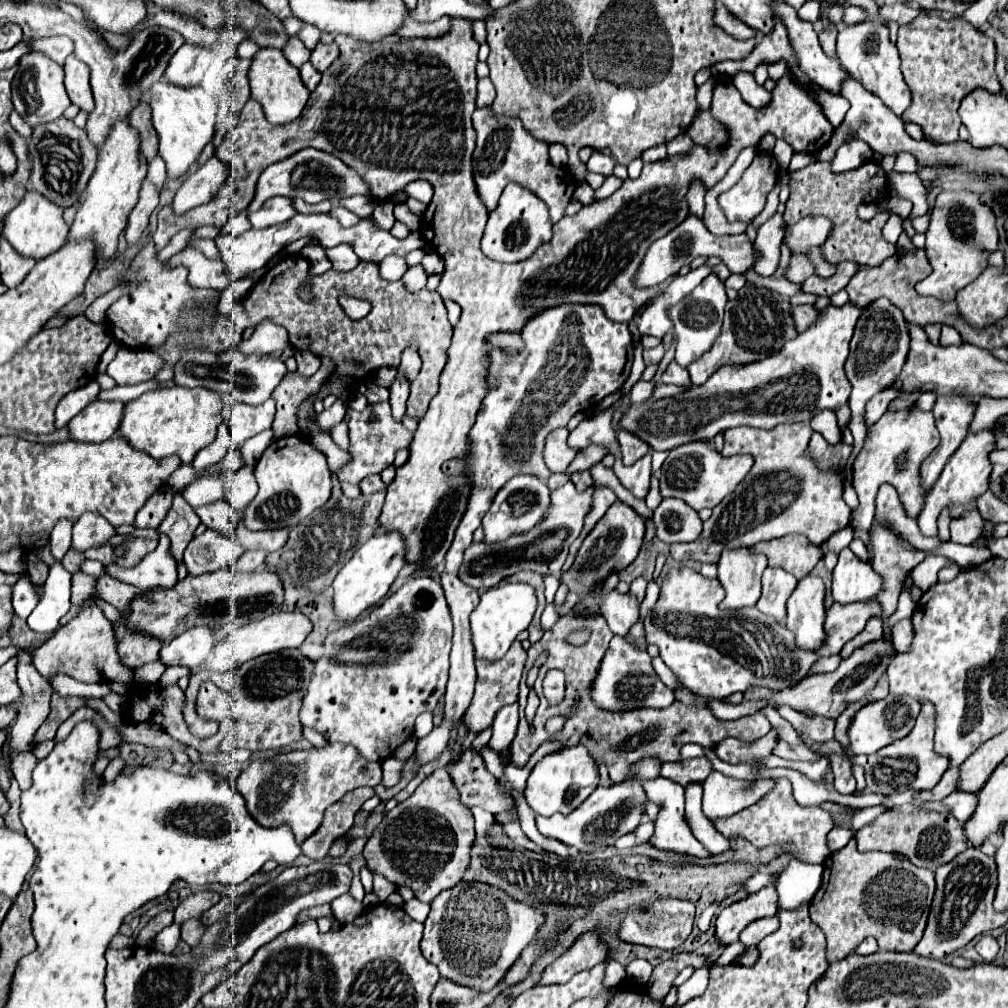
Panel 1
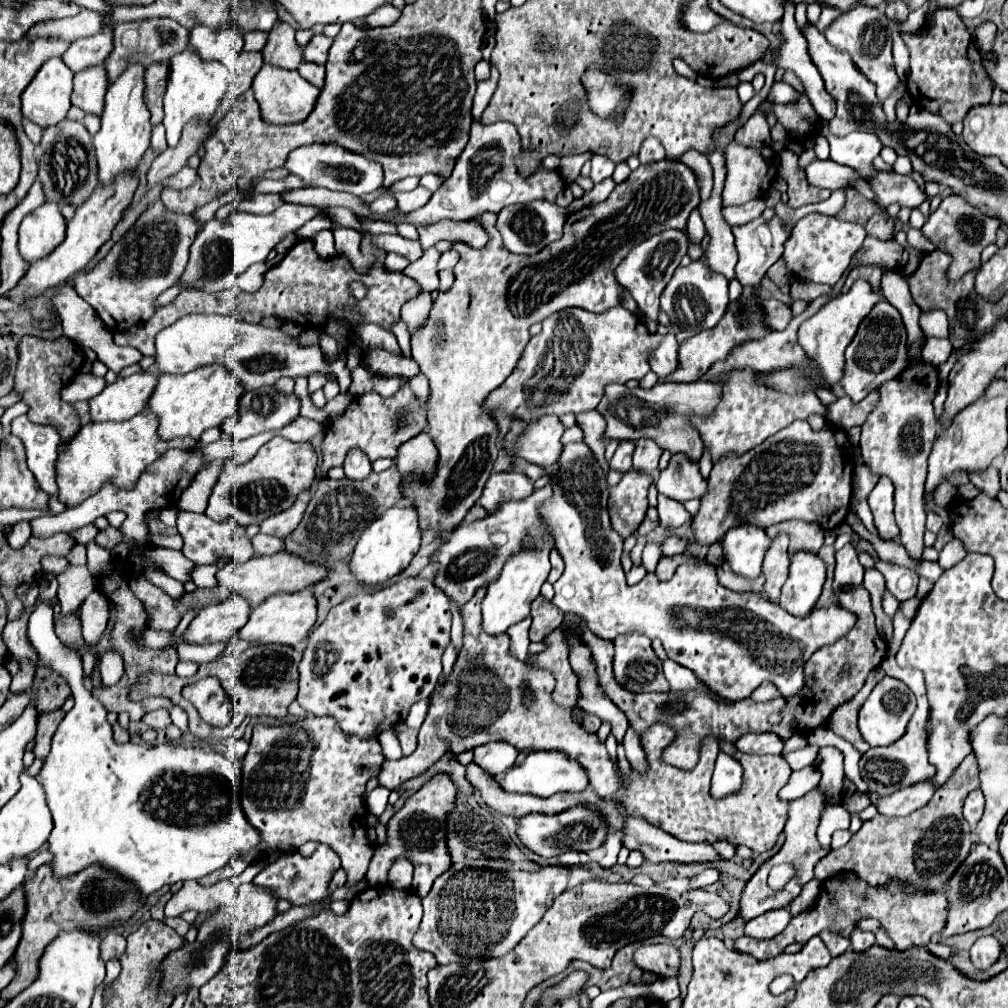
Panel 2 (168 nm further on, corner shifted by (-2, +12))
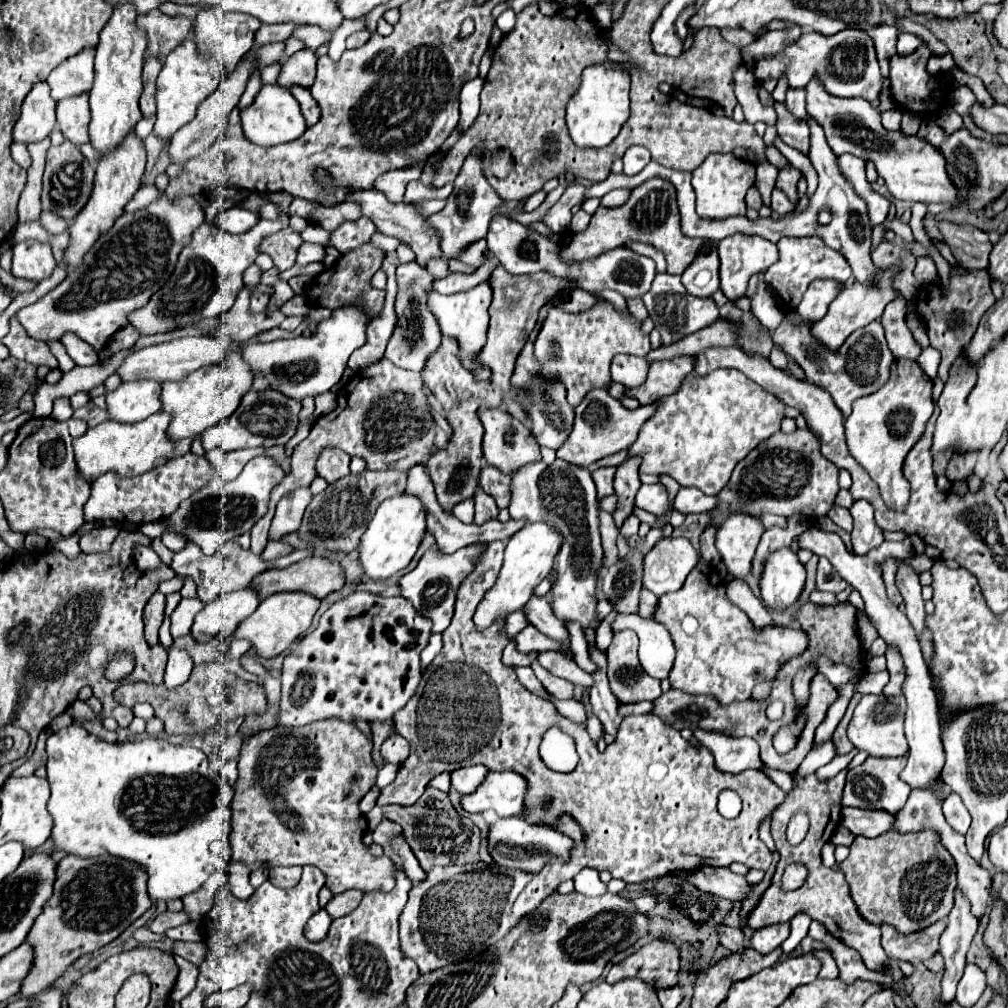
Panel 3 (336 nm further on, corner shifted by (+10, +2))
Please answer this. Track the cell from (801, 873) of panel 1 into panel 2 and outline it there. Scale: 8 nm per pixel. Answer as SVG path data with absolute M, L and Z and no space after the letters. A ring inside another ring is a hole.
M708 868L697 875L699 880L699 888L704 888L720 879L720 874L716 869Z

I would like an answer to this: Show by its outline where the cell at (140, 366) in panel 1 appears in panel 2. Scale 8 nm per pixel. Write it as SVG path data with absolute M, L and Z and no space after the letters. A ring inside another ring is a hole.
M68 285L58 286L56 296L54 296L54 306L58 308L58 314L62 316L62 326L64 326L64 334L72 340L76 340L82 348L92 348L98 358L110 368L114 370L116 374L122 372L122 368L126 366L132 366L132 364L138 364L144 356L138 352L138 350L132 350L128 346L116 346L114 340L112 340L112 334L108 332L108 328L104 326L104 322L100 322L98 314L92 310L90 304L86 304L78 294L76 290Z

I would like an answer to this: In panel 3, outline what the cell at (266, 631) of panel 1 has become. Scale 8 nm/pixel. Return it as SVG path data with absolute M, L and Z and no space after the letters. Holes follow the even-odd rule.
M278 592L260 602L254 614L250 614L236 630L236 638L246 638L254 644L254 650L262 658L274 658L290 648L312 624L312 618L320 606L320 600L306 592Z

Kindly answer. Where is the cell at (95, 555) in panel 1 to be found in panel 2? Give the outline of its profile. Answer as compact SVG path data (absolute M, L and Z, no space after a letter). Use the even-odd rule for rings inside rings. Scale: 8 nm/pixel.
M106 528L96 536L96 544L100 544L102 548L110 550L114 544L120 542L120 530L118 528Z

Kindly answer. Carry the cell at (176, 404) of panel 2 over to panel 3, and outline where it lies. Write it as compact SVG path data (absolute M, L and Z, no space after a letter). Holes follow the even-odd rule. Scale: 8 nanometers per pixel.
M228 340L228 356L224 356L224 364L204 366L180 382L162 384L162 412L172 414L168 434L174 440L180 440L188 436L198 436L206 428L216 426L238 408L242 396L250 390L250 386L252 370L248 368L248 364L244 364L244 358L240 356L240 344Z

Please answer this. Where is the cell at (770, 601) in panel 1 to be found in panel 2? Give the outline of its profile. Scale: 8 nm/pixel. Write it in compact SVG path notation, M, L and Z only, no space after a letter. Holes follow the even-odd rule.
M780 534L768 548L766 556L764 556L764 592L766 598L770 602L778 602L780 598L780 588L784 586L784 582L788 580L788 566L790 566L790 558L786 554L788 550L788 536Z

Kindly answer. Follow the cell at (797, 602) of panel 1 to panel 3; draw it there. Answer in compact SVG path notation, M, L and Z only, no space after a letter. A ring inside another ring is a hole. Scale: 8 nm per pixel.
M780 548L768 556L760 574L760 592L768 608L786 610L794 604L804 588L806 570L798 562L796 552Z

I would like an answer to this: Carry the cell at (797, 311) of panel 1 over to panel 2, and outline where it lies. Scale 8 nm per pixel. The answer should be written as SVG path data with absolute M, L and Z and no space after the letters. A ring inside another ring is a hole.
M776 298L764 300L764 310L766 310L768 326L772 330L784 330L792 322L792 308Z

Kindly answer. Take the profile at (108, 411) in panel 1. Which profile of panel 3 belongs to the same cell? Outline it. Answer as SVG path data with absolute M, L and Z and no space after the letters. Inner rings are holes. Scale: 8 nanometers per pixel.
M134 380L120 384L114 392L106 394L110 420L140 422L160 412L160 382Z

